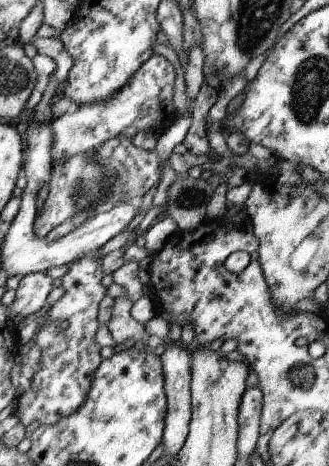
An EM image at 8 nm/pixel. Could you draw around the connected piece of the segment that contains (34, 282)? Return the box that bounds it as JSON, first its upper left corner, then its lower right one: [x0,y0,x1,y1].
[9,273,53,317]

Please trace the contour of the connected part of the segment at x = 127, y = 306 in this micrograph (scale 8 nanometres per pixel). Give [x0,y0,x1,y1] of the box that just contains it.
[108,294,150,348]

